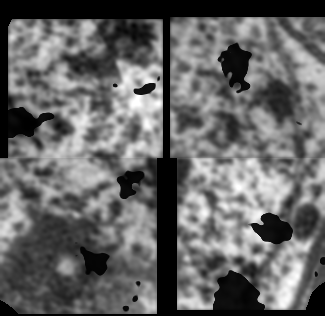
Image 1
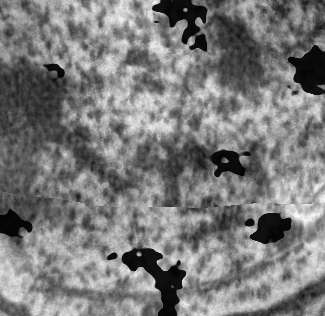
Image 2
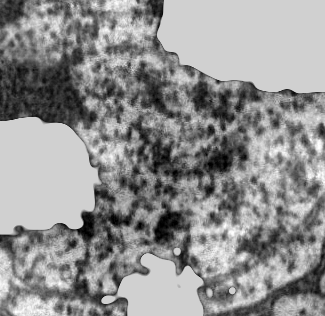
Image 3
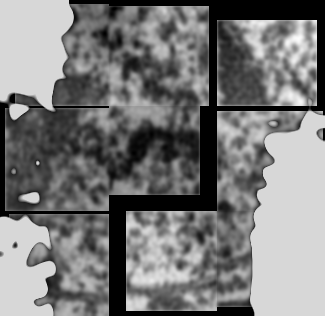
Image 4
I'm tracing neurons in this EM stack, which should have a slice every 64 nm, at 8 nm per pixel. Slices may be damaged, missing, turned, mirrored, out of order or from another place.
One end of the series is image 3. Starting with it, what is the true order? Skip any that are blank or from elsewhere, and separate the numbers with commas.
3, 1, 4, 2

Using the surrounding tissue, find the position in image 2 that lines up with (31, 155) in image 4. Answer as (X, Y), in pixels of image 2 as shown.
(14, 153)

